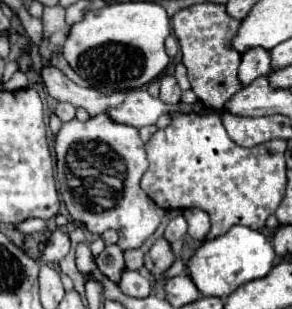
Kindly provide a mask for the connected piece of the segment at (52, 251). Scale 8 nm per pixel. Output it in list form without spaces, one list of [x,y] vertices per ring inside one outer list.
[[[54,230],[52,236],[48,238],[48,244],[46,244],[40,260],[42,260],[42,262],[52,262],[52,264],[54,264],[54,262],[60,262],[60,260],[70,252],[70,246],[72,246],[72,244],[70,244],[68,234],[62,232],[62,230]]]

